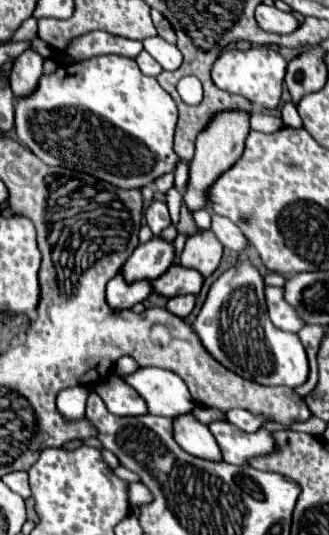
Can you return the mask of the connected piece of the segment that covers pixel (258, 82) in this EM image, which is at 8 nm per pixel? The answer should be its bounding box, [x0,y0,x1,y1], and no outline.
[211,46,287,108]

